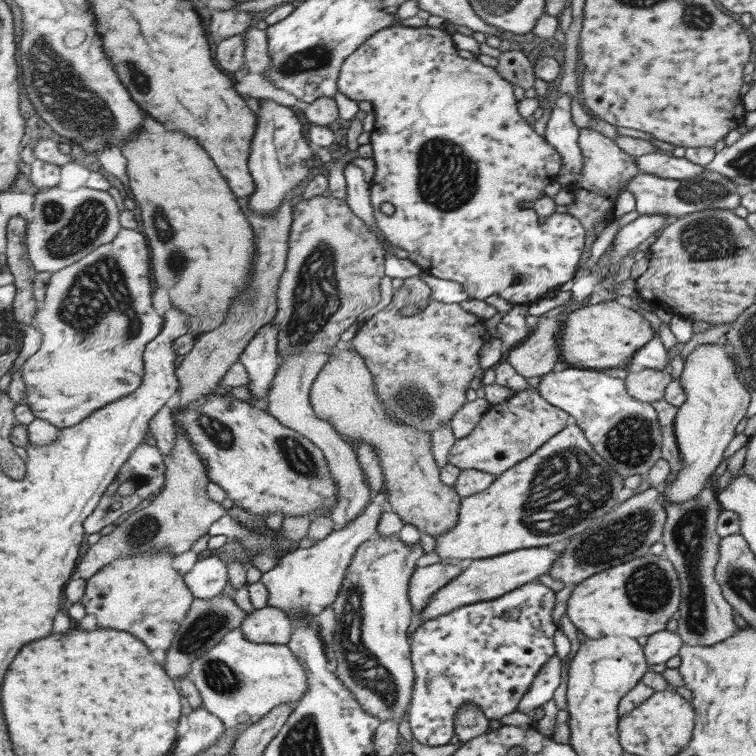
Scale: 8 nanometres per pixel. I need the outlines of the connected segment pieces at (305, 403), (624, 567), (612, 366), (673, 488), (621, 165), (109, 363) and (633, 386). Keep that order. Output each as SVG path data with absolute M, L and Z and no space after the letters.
M309 351L288 356L281 362L276 377L273 379L272 389L268 394L267 411L278 418L281 424L305 435L318 447L321 447L321 450L324 450L325 458L327 458L327 463L329 463L333 476L336 478L340 492L336 509L331 514L334 522L332 530L340 531L364 511L374 496L371 494L371 487L368 485L363 467L357 460L356 445L340 435L328 420L322 419L315 412L311 400L313 383L329 359L330 355L327 356L327 353Z
M649 553L581 581L567 601L566 613L584 639L650 637L660 633L665 622L677 612L679 583L679 575L672 563L662 555Z
M602 301L572 312L562 326L561 360L581 369L614 372L626 368L634 356L656 337L656 330L639 312L614 301Z
M720 339L717 343L705 343L697 345L693 352L690 352L683 361L682 372L678 376L679 384L684 392L683 404L680 404L676 410L675 416L675 435L676 443L679 447L680 459L682 466L676 474L676 478L666 484L666 488L661 490L662 496L660 501L662 506L665 501L672 503L680 503L689 500L700 492L701 487L705 486L705 482L713 474L715 467L723 459L723 452L727 444L733 436L735 436L735 426L743 420L745 409L751 400L751 396L747 391L747 387L741 384L737 379L736 360L733 360L734 354L729 352L729 348L725 346L725 342Z
M591 127L580 130L579 146L582 148L584 165L583 174L571 189L577 200L569 204L568 213L581 220L586 230L594 230L596 237L601 236L613 220L613 208L621 191L641 173L636 156L622 149L616 140L592 130Z
M121 229L115 241L110 241L93 253L89 253L80 262L70 264L67 268L59 272L52 273L47 285L43 306L38 310L37 322L38 329L43 333L41 348L22 366L22 380L26 385L25 400L32 408L36 418L48 420L51 424L59 428L69 428L80 424L87 417L92 416L97 410L104 408L112 402L117 402L122 398L134 394L144 381L145 363L144 354L148 344L159 336L166 321L157 313L153 307L153 288L151 286L151 252L147 246L148 238L142 231Z
M655 368L630 371L625 378L628 393L643 402L657 402L662 399L665 387L672 380L669 374L669 370L663 371Z

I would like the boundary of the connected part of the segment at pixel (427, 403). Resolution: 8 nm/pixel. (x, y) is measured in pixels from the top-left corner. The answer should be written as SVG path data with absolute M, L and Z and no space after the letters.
M421 277L405 279L405 284L395 290L393 300L373 316L359 330L351 344L366 360L376 382L376 393L388 414L408 426L422 428L435 433L452 421L452 418L467 404L469 387L479 383L481 368L481 349L491 340L484 321L463 310L457 301L445 304L435 299L432 288Z

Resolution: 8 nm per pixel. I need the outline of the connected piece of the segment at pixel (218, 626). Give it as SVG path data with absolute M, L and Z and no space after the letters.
M219 595L207 600L194 597L192 608L189 609L187 618L181 623L182 628L177 631L167 653L165 669L173 681L179 682L181 677L190 676L191 664L215 648L226 634L241 628L247 615L248 612L229 596Z

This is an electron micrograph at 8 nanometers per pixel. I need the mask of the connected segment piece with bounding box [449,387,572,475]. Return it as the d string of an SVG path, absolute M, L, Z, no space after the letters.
M537 388L514 392L505 402L491 405L469 436L457 439L449 456L450 464L458 466L462 471L475 469L489 474L503 474L532 457L543 445L565 430L571 421L572 416L568 412L547 402Z

